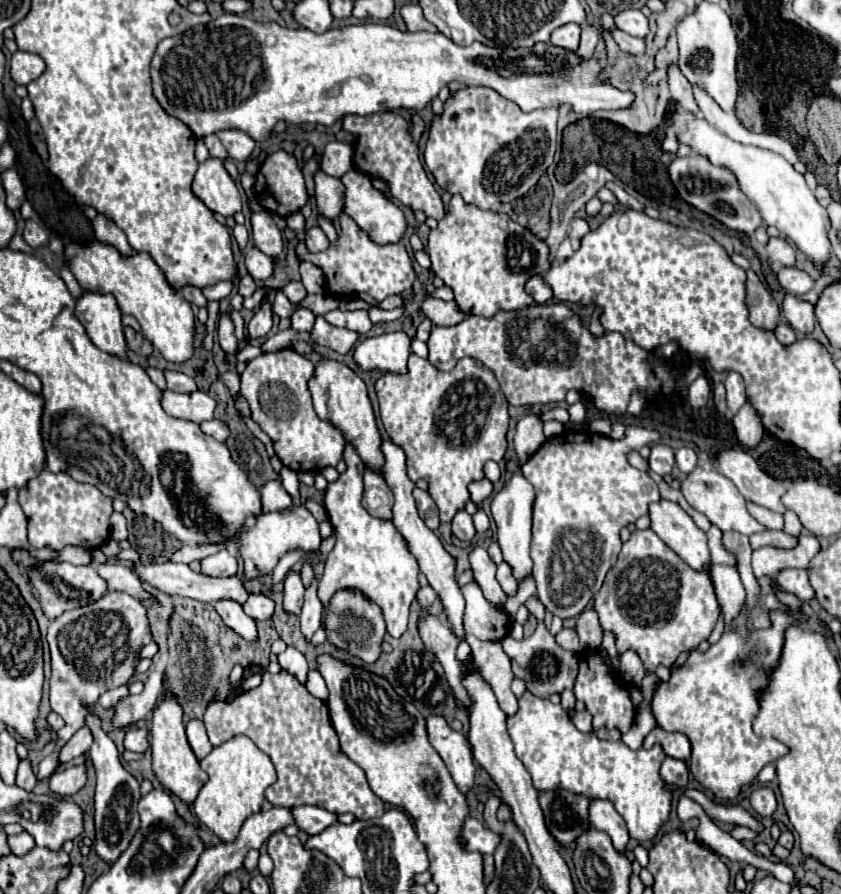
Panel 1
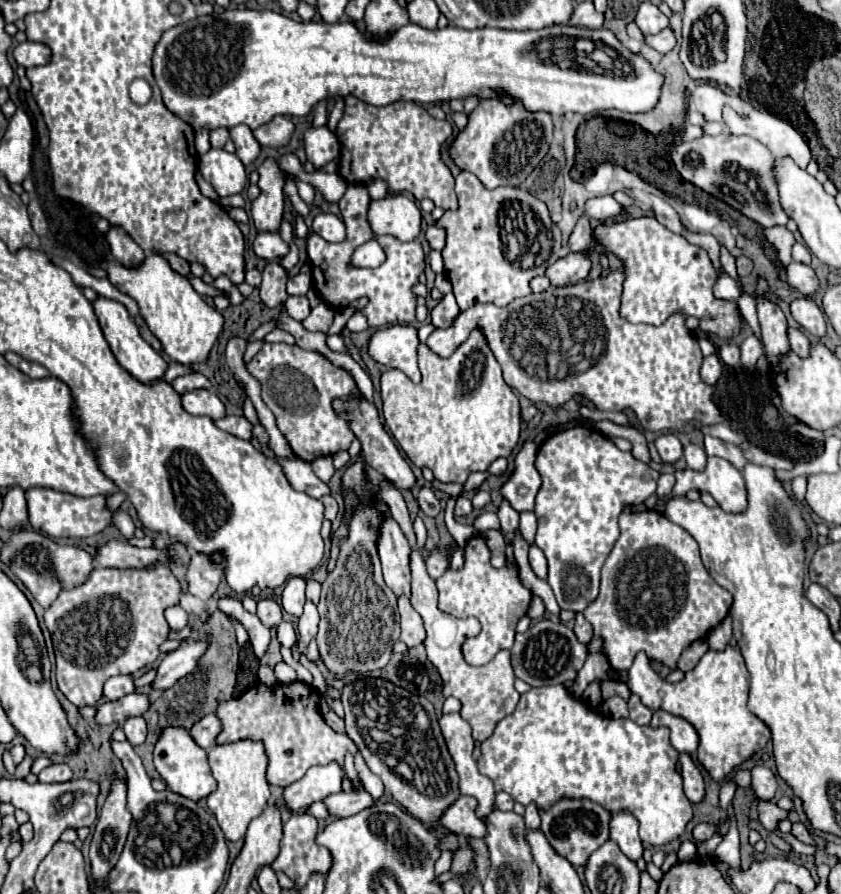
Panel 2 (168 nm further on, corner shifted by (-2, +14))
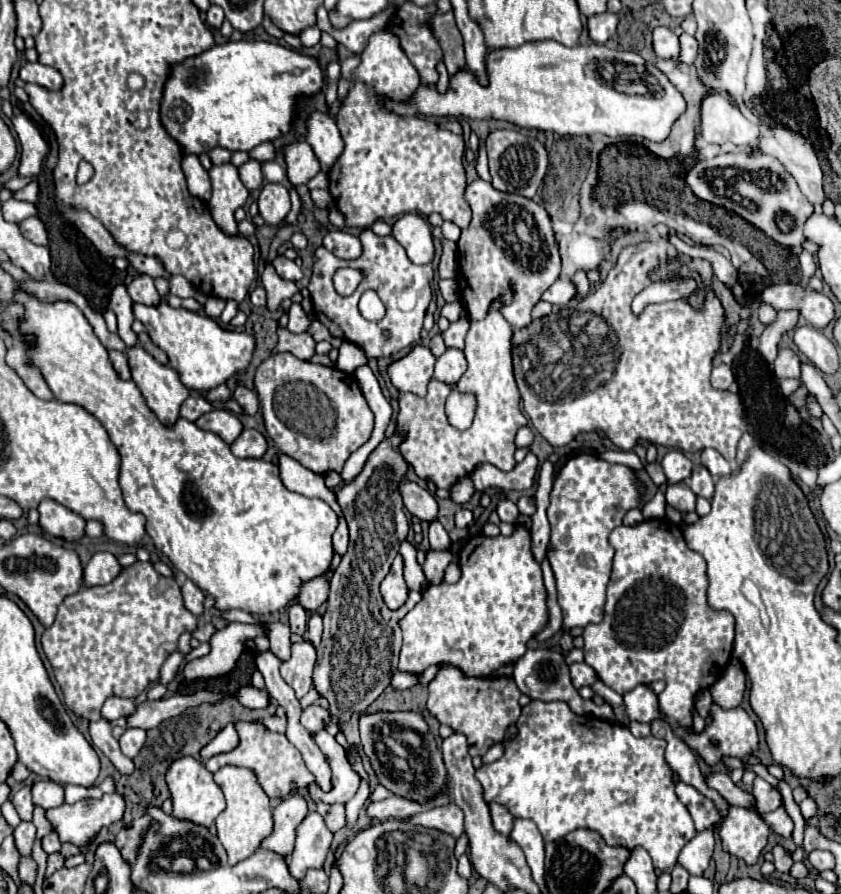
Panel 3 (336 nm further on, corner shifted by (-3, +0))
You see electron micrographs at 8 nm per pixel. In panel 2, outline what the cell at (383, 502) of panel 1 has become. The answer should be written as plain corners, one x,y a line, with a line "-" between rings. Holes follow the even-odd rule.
379,484
379,496
387,502
387,506
391,508
391,516
393,520
401,526
405,538
409,540
411,546
411,604
413,608
423,616
425,622
425,630
427,630
427,638
425,638
425,648
427,648
427,658
429,662
437,668
441,682
443,682
443,696
455,696
461,702
461,716
471,724
473,728
473,738
477,742
487,740
493,734
493,728
497,726
499,720
503,720
505,716
509,716
517,702
519,702
519,692
515,690
513,682
515,682
515,674
511,668
511,652
509,650
501,650
491,662
483,664
483,666
469,666
463,656
461,656
461,644
465,638
469,636
477,636
481,624
477,618
465,618
465,620
457,620
455,616
449,616
445,612
441,612
437,608
437,588
435,588
435,580
431,580
431,576
425,570
425,560
423,554
417,546
415,540
415,532
413,532
413,522
409,518
409,510
407,504
401,496
401,492
391,484

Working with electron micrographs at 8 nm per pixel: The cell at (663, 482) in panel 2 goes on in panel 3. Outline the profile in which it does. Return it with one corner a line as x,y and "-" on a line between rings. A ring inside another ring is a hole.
674,484
665,492
666,502
681,513
694,512
696,496
686,484

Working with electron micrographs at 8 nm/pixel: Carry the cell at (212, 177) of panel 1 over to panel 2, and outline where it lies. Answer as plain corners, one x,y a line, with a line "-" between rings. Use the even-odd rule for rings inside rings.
211,148
203,154
199,158
199,170
221,198
243,192
247,184
245,166
241,160
223,148

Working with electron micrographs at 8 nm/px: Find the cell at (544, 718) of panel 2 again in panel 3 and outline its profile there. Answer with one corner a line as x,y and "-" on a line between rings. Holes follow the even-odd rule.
530,700
522,708
516,722
516,736
504,740
504,754
492,764
476,770
476,778
484,788
486,802
504,804
516,818
532,820
544,842
558,840
576,828
598,830
612,846
642,846
658,870
676,866
680,850
696,836
694,822
674,792
674,772
666,766
666,740
646,736
636,738
626,726
612,724
594,716
574,714
566,702

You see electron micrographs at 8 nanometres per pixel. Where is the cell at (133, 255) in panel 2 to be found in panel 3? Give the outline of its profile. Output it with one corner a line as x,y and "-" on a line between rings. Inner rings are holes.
136,274
130,284
126,286
128,294
132,296
134,302
142,302
142,304
158,304
160,302
160,294
154,288
154,280
146,274

